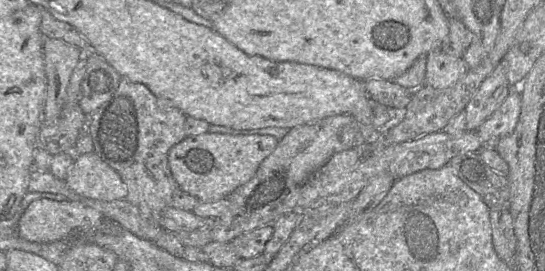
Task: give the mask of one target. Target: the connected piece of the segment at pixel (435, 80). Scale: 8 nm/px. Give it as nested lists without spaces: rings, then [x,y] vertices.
[[[436,48],[427,54],[424,84],[446,88],[456,83],[468,70],[462,57],[444,53]]]

